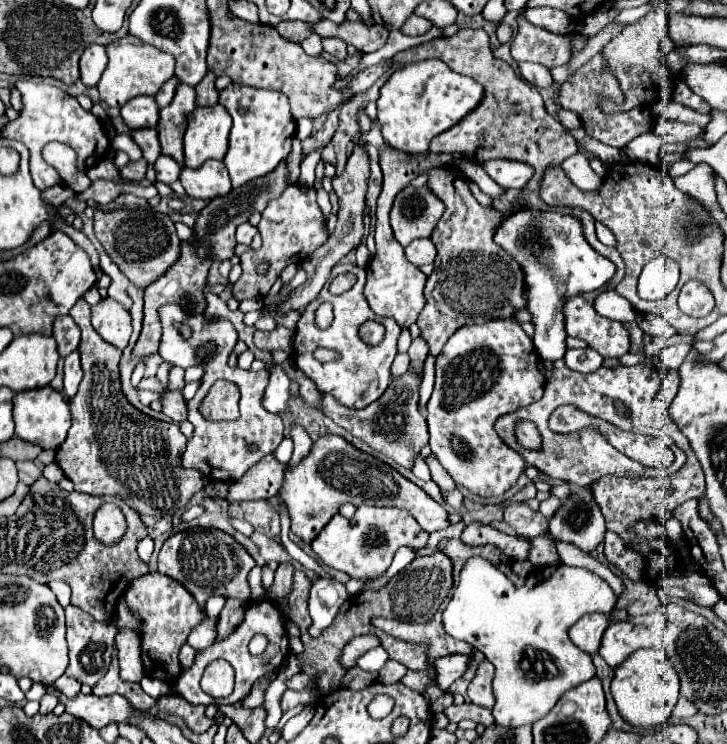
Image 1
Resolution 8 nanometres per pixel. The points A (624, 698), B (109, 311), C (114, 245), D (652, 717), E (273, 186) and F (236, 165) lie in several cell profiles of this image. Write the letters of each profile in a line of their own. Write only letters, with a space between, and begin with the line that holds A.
A D
B
C
E
F

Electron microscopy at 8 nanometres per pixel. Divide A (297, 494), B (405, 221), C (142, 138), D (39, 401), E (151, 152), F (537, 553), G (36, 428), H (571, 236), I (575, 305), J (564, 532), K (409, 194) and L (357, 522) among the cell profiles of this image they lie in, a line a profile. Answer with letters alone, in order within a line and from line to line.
A
B K
C E
D G
F
H
I
J
L

